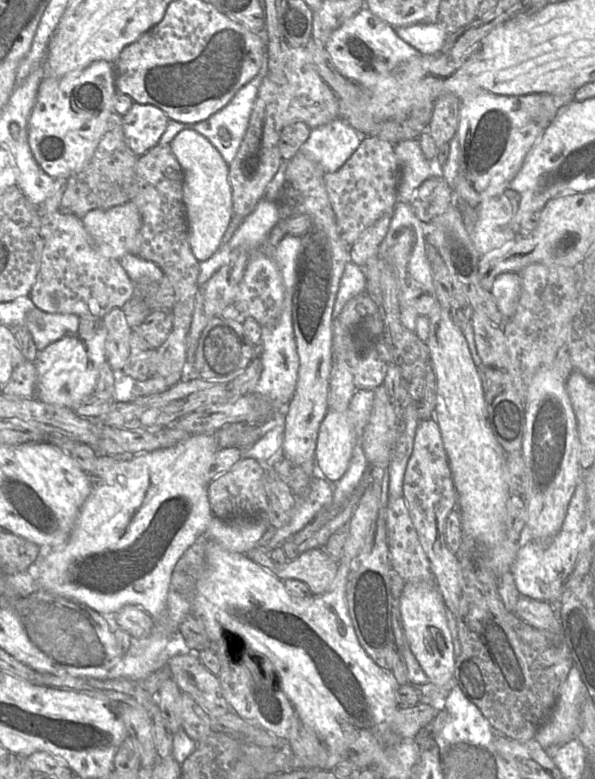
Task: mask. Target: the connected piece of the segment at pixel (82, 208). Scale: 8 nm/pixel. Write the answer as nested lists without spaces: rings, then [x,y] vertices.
[[[114,112],[110,115],[107,130],[89,163],[66,180],[66,189],[60,202],[61,212],[83,219],[91,210],[109,209],[132,202],[138,191],[136,165],[139,156],[130,149],[126,141],[122,117]]]

